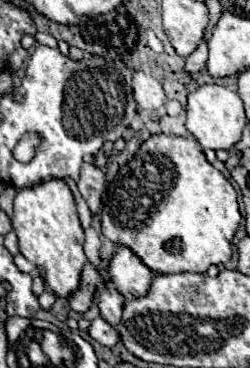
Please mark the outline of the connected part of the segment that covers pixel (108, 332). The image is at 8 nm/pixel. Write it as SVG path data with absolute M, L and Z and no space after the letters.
M97 317L97 319L91 321L89 335L91 335L95 341L99 341L101 345L105 345L105 347L113 347L113 345L119 341L119 333L117 333L105 319L101 319L101 317Z

